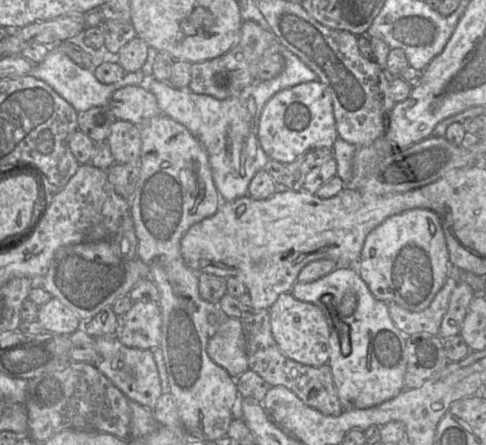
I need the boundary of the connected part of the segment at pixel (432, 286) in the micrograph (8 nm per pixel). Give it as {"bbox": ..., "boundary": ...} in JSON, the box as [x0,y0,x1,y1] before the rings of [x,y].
{"bbox":[356,208,451,312],"boundary":[[[415,208],[388,217],[367,235],[356,271],[377,299],[385,303],[396,303],[412,312],[425,310],[451,274],[449,253],[439,215],[429,209]]]}

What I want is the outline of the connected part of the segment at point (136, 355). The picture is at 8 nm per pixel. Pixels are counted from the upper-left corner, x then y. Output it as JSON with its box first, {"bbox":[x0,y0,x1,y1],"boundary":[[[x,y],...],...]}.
{"bbox":[93,336,162,410],"boundary":[[[116,336],[95,337],[98,360],[93,364],[131,401],[153,410],[162,395],[156,362],[150,349],[129,348]]]}

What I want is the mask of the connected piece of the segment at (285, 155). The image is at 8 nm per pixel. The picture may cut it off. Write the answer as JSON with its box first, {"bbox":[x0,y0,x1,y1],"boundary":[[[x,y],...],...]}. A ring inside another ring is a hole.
{"bbox":[258,80,338,164],"boundary":[[[319,80],[283,89],[264,105],[258,125],[258,140],[266,155],[282,164],[294,162],[309,150],[332,148],[338,137],[332,96]]]}

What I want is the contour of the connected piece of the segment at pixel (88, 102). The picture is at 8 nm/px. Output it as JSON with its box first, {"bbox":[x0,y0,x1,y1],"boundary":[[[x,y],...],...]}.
{"bbox":[30,46,144,112],"boundary":[[[51,46],[44,60],[35,64],[30,76],[48,84],[58,95],[67,101],[76,112],[84,112],[93,107],[108,107],[113,93],[128,85],[141,85],[144,75],[141,70],[126,72],[122,79],[114,84],[103,84],[93,74],[93,69],[82,68],[70,59],[58,46]]]}

